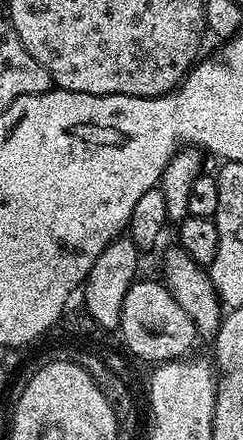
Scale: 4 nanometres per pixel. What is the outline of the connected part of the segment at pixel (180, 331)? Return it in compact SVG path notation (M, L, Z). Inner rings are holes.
M136 280L131 283L129 292L125 292L125 304L121 304L121 320L117 331L118 337L123 337L128 352L150 364L186 359L197 339L197 331L188 312L181 308L170 289L162 281L159 282Z

